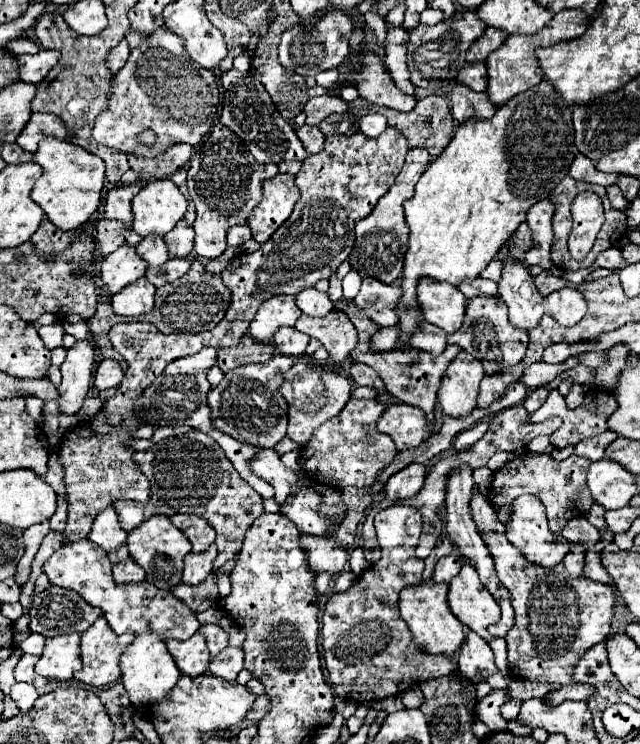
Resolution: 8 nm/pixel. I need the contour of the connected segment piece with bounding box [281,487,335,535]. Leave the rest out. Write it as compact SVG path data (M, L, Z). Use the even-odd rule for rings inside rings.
M305 487L295 495L291 503L285 503L281 507L281 513L287 515L303 533L323 535L335 525L335 519L319 513L321 503L323 503L323 497L315 489Z

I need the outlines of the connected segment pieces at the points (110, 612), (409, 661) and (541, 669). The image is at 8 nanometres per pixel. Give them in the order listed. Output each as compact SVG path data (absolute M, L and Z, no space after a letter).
M89 539L61 545L44 563L44 573L53 585L77 591L87 603L99 607L111 629L117 635L123 633L157 633L159 639L189 639L197 629L199 621L195 613L183 605L171 591L159 591L155 585L141 581L139 585L115 585L111 577L111 561L103 549L91 545Z
M391 505L377 513L375 531L383 557L363 571L347 591L331 595L321 619L323 657L333 693L357 703L393 697L417 683L457 671L455 659L429 655L415 647L397 607L401 589L421 581L423 561L415 557L415 545L421 535L421 513L411 507Z
M481 533L481 537L493 555L501 583L511 591L511 601L515 609L515 625L505 637L511 673L515 675L515 679L521 677L537 683L559 683L559 685L571 683L579 657L593 645L605 641L609 635L613 605L615 605L613 589L609 585L591 581L587 577L577 577L577 579L567 577L563 565L557 565L555 569L535 569L535 565L527 565L527 561L523 561L523 553L519 553L519 549L515 549L505 535Z

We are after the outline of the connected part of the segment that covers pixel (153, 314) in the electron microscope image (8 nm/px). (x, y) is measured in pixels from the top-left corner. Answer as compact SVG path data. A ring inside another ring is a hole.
M187 271L187 277L157 289L155 307L149 313L145 313L143 319L161 329L161 333L199 333L215 327L223 319L229 301L231 301L231 291L223 285L219 275L209 275L205 271L205 283L201 285L201 275L199 275L199 285L195 285L195 273ZM185 279L191 279L191 285L187 285Z

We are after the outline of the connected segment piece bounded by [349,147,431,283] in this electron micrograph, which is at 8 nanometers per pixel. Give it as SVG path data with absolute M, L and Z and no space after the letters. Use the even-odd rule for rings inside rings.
M423 147L409 149L405 165L401 173L397 175L391 189L381 197L381 201L375 205L371 215L367 215L359 225L355 225L355 245L349 255L349 263L353 271L357 271L361 277L373 277L381 283L393 283L403 269L403 247L407 249L407 223L403 217L403 201L413 197L413 187L427 169L431 157Z

